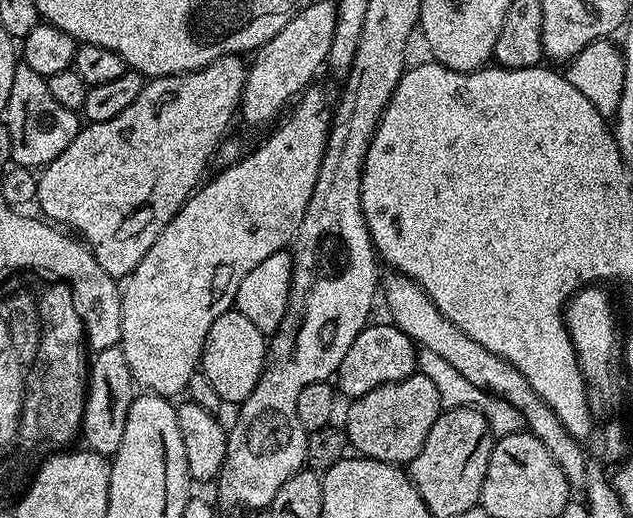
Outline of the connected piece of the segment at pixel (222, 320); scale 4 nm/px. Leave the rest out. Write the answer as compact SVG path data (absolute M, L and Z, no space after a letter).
M234 311L222 313L220 317L213 319L213 327L209 327L209 335L205 335L201 371L205 379L213 383L217 395L221 395L225 403L241 403L261 379L268 348L268 338L257 331L257 327L253 327L252 321L245 319L245 315Z

